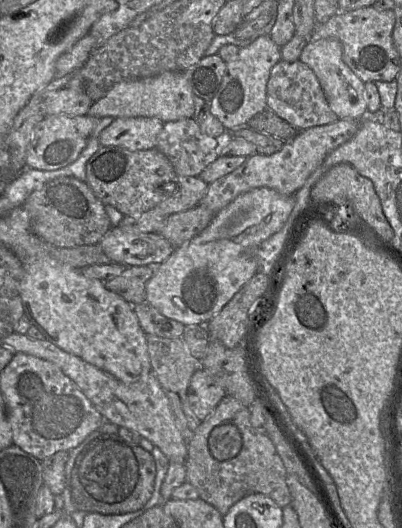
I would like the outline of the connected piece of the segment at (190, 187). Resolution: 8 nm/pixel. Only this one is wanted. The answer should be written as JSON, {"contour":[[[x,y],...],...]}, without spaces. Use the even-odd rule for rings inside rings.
{"contour":[[[178,176],[177,189],[157,207],[165,215],[189,210],[197,206],[208,190],[209,184],[199,176]]]}

